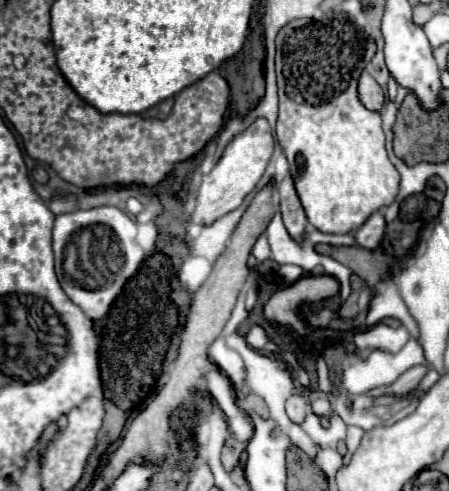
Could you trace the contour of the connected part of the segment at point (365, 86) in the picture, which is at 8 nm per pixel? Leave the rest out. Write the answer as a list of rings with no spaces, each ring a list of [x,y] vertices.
[[[366,70],[358,78],[358,98],[368,110],[378,112],[384,106],[384,92],[378,86],[378,82],[372,76],[368,76]]]

